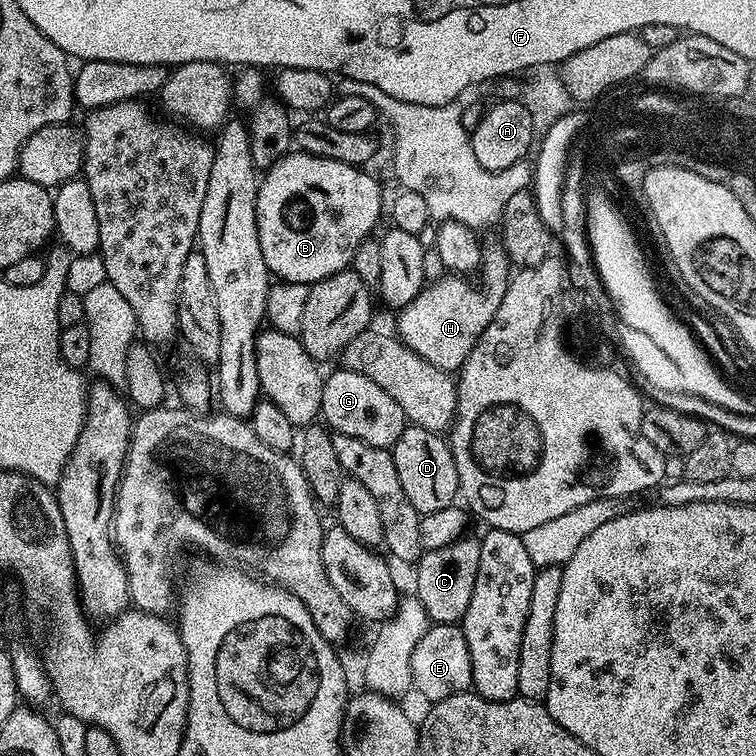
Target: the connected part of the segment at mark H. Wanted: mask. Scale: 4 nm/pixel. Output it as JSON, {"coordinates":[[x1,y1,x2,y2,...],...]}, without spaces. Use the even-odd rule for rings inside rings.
{"coordinates":[[485,243,478,269,480,288,471,288,460,274,445,274,431,282,404,308,399,309,395,331,414,354,426,358,430,366,438,366,452,374,462,367,474,350,480,336,496,317,502,294,506,294,510,279,510,261,499,243]]}

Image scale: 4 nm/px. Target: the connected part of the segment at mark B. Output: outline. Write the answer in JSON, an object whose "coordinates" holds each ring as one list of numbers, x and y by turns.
{"coordinates":[[293,150,284,156,274,166,270,166,263,173,256,189,256,221,258,222,258,242,262,242,262,258,266,258,266,266,273,277,290,284,314,285,322,278,330,274,340,272,342,269,349,267,362,241,369,239,376,228,376,223,380,220,380,212,385,211,386,196,380,193,380,184,374,177,368,173,368,170,361,170,357,165,347,164,346,162,334,162,330,158,318,158,314,154,306,154,299,150]]}

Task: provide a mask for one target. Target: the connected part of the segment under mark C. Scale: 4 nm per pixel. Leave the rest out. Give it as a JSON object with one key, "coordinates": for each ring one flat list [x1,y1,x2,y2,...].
{"coordinates":[[461,538,450,542,450,546,424,552,415,565,417,568,414,594,426,608,426,614,432,624,455,624,466,614,478,576,480,548,479,539,468,539]]}

